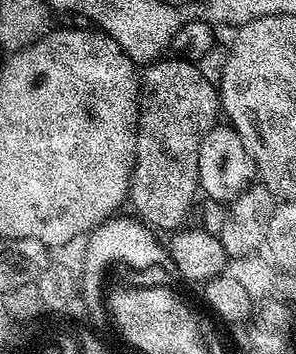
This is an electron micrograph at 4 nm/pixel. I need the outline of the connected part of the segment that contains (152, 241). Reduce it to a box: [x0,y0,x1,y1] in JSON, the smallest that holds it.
[78,216,172,324]

